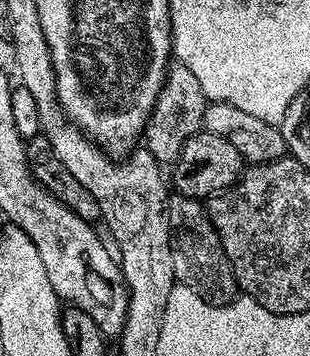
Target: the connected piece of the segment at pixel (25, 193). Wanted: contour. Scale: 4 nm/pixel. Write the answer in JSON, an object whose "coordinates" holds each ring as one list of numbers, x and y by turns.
{"coordinates":[[23,170,19,176,19,217,20,228,33,238,33,246,37,246,37,254,41,254,41,262,45,266,45,274,49,274,49,282,58,294,60,301,85,310,93,322,108,338,118,337,125,326,127,318,127,284,123,280,123,270,119,261,109,249,103,245,103,240,94,231,92,225,86,224,71,208,66,208,57,198,53,198,36,182,30,171]]}

